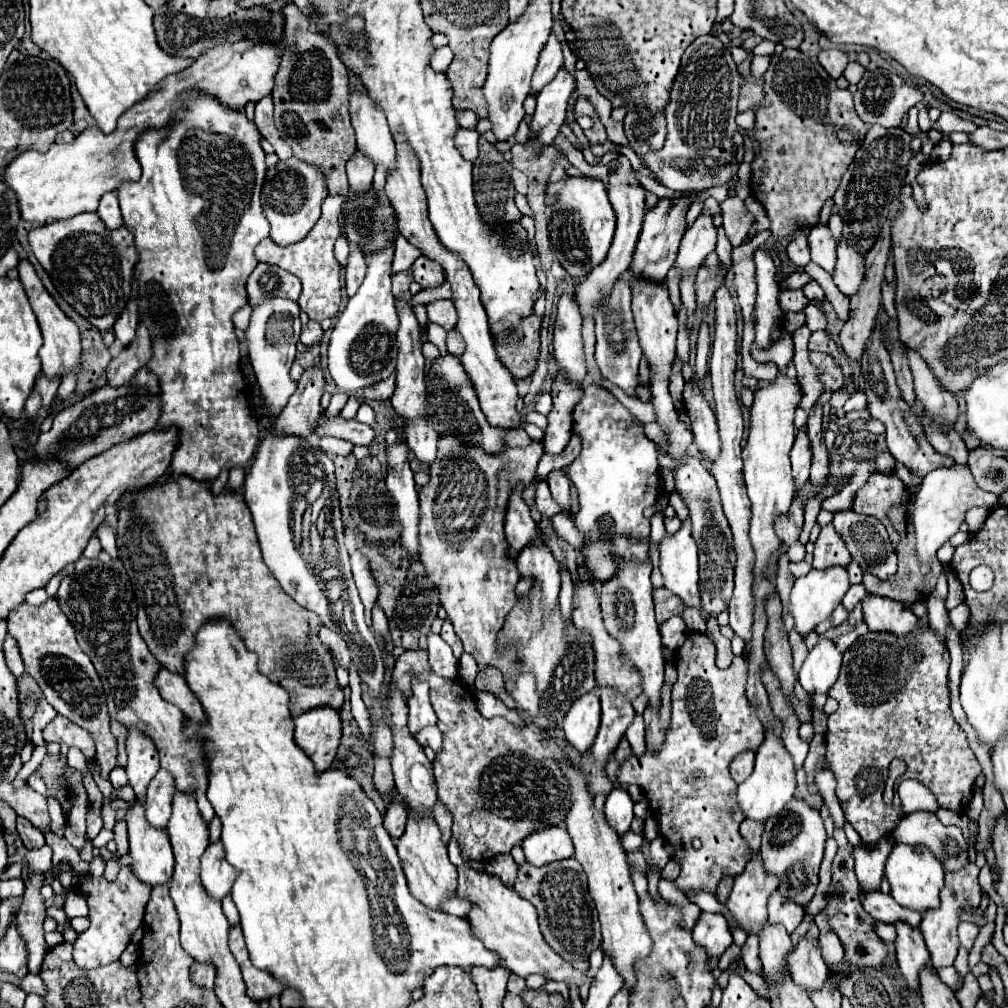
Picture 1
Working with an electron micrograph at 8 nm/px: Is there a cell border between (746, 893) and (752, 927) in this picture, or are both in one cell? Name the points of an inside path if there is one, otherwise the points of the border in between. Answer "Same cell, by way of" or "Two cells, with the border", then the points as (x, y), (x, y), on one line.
Same cell, by way of (743, 910)

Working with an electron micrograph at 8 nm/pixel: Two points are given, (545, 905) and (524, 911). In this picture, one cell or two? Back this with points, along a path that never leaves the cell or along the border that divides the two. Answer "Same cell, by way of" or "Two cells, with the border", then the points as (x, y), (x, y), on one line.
Two cells, with the border (513, 888), (522, 898), (529, 900), (534, 905), (534, 908), (536, 908), (539, 927), (544, 940), (564, 960), (571, 963)

